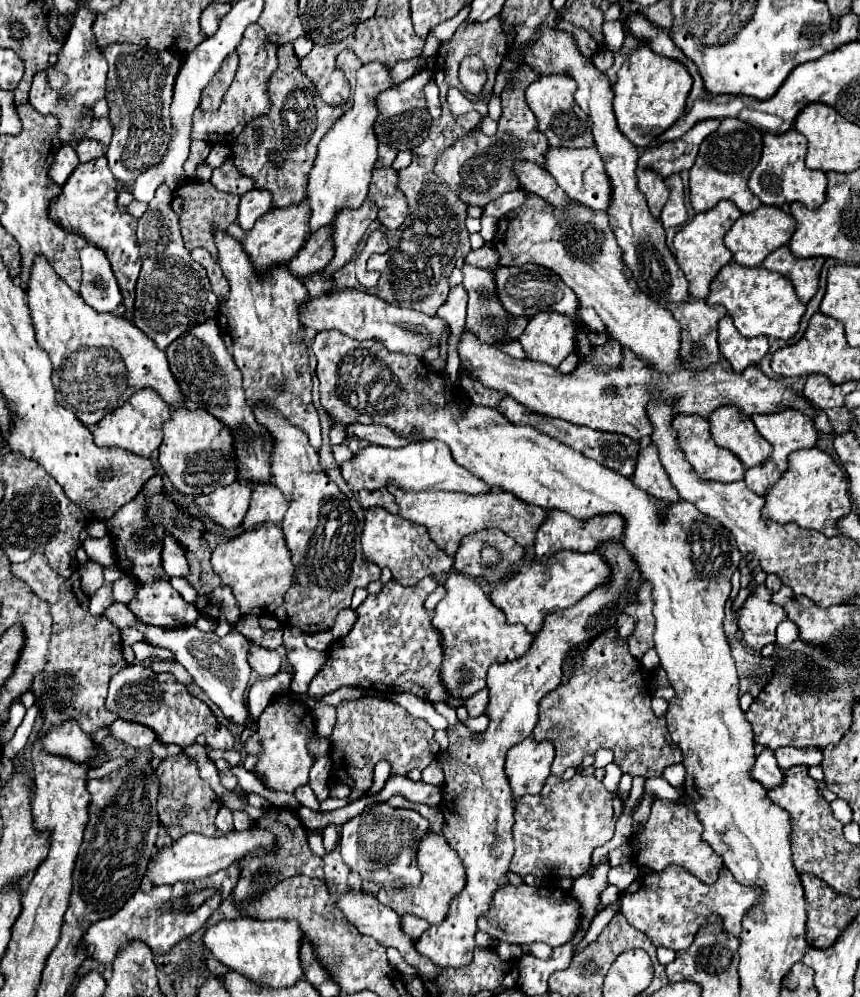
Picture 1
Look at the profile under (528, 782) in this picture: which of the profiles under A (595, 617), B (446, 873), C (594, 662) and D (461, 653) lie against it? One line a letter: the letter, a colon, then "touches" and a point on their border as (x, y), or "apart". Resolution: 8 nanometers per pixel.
A: touches (504, 765)
B: apart
C: touches (553, 747)
D: apart

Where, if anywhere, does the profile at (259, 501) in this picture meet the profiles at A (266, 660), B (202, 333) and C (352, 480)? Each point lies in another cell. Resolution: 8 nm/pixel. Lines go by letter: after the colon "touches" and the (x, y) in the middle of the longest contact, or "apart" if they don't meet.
A: apart
B: touches (262, 482)
C: apart

